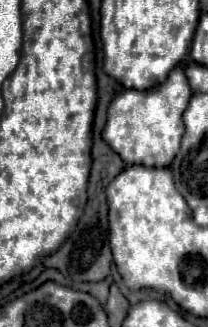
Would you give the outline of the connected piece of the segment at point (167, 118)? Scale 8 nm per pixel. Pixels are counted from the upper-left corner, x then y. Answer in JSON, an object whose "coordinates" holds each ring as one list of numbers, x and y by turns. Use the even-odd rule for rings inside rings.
{"coordinates":[[176,66,168,80,152,90,124,90,118,94,108,108,108,122,104,126,102,138,112,146,120,158,132,166,170,166,180,150,180,140,184,134,184,122,182,114,190,102,192,90,188,84,188,78,184,76,184,70]]}

